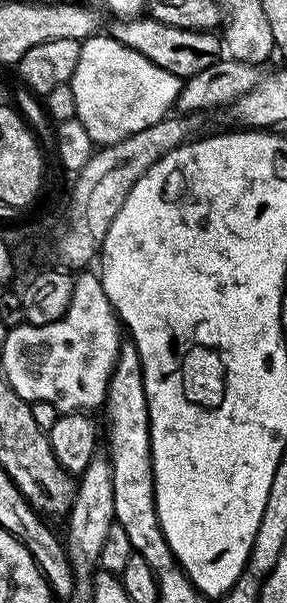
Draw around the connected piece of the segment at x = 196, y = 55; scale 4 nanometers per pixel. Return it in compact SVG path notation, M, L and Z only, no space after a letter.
M128 18L117 24L120 25L114 29L114 35L118 42L122 42L125 48L132 48L138 54L150 58L150 62L162 66L162 70L170 70L170 74L175 76L197 76L222 59L222 40L215 31L180 29L149 18Z

